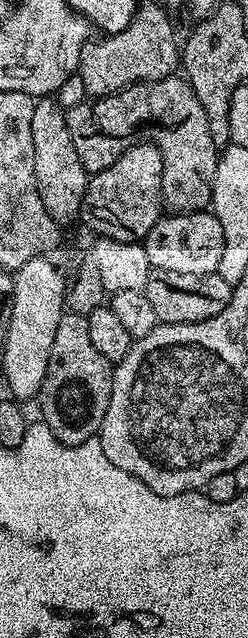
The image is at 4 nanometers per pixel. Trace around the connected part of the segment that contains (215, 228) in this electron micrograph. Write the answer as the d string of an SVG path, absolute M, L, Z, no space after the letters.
M210 211L171 212L158 218L152 231L148 231L144 244L151 269L180 271L180 275L206 277L218 272L220 267L220 255L224 255L224 227L220 227L220 219Z

